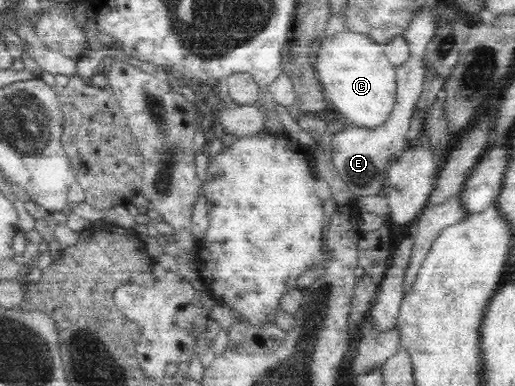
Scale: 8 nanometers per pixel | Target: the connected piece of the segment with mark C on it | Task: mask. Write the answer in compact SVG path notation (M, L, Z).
M348 27L331 33L324 31L314 39L309 56L311 56L311 68L321 85L325 100L330 107L342 112L346 116L346 121L352 126L377 128L390 117L395 104L396 66L387 57L383 41L375 41L368 33L353 31Z

